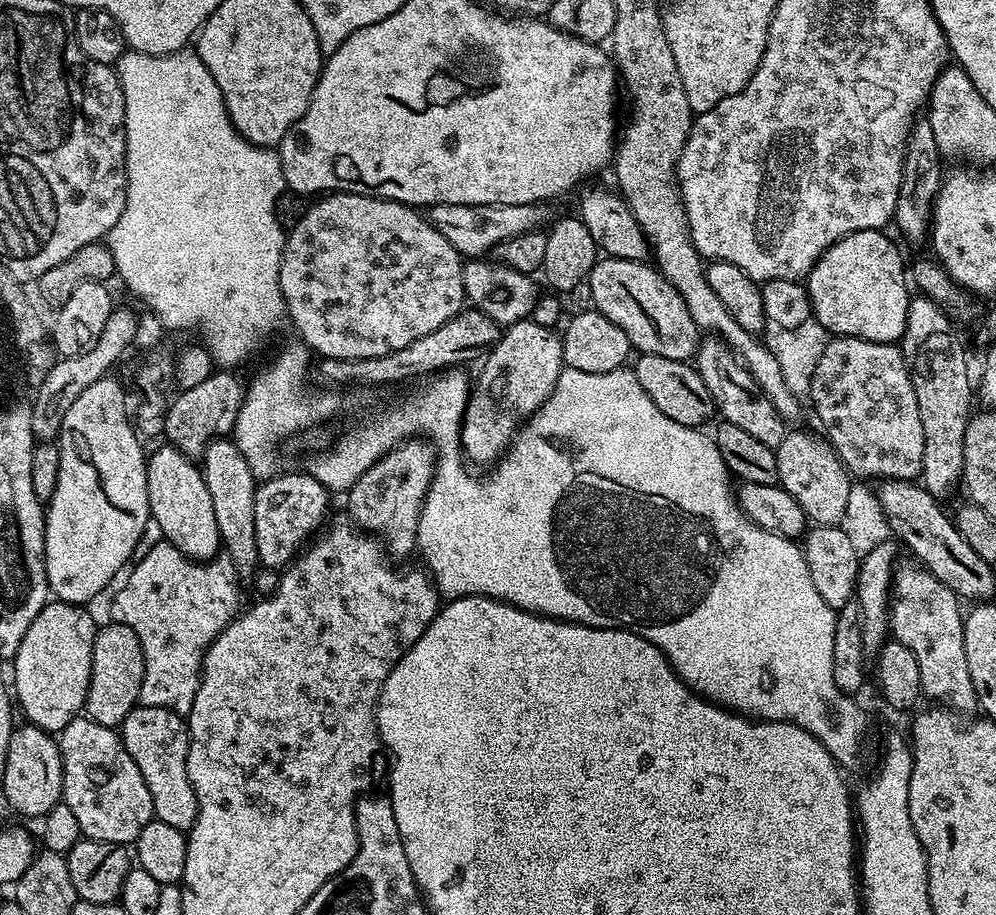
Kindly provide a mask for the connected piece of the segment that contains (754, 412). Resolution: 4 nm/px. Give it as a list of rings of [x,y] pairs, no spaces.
[[[704,338],[700,341],[694,357],[702,382],[706,382],[706,390],[710,390],[712,402],[717,413],[721,412],[724,420],[734,422],[741,430],[748,431],[753,438],[766,446],[776,448],[782,442],[786,431],[786,422],[776,413],[770,398],[754,382],[754,378],[736,359],[735,354],[727,348],[723,341],[716,338]]]

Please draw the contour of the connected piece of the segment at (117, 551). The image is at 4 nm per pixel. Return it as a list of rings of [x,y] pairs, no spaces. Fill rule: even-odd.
[[[106,375],[82,391],[62,419],[58,437],[58,486],[54,486],[52,499],[47,501],[44,517],[44,565],[48,590],[61,604],[87,605],[87,600],[94,599],[120,571],[123,573],[129,561],[137,555],[136,547],[144,536],[144,527],[150,524],[146,451],[140,445],[142,440],[130,414],[128,418],[124,388],[114,377]]]

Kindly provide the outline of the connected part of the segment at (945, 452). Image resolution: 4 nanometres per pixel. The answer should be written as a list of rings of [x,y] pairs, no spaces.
[[[916,294],[909,299],[906,314],[906,330],[898,341],[898,347],[904,353],[904,363],[908,366],[910,382],[914,386],[914,398],[918,398],[918,418],[922,418],[922,470],[919,483],[932,496],[943,498],[957,487],[964,479],[964,439],[968,418],[973,411],[974,380],[968,377],[968,360],[964,357],[964,344],[956,333],[957,325],[947,312],[939,308],[929,296]]]

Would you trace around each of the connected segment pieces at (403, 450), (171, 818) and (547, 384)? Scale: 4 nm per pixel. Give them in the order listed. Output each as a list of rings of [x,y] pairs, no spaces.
[[[423,439],[402,441],[397,448],[392,448],[382,458],[378,458],[378,462],[374,462],[374,466],[370,466],[366,474],[362,474],[362,478],[358,478],[358,482],[348,489],[347,515],[351,523],[377,537],[389,557],[400,561],[411,552],[413,555],[417,551],[418,518],[435,472],[436,457]]]
[[[140,704],[124,719],[118,729],[126,754],[142,770],[146,790],[150,790],[152,814],[178,831],[187,833],[198,818],[198,798],[188,773],[188,722],[185,717],[158,706]]]
[[[530,318],[507,327],[487,356],[469,393],[458,442],[471,465],[489,467],[504,455],[521,426],[552,396],[565,363],[561,337]]]

